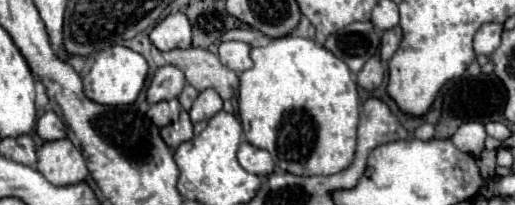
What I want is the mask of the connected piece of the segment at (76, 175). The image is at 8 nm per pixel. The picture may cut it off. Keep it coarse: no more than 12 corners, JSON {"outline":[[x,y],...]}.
{"outline":[[68,138],[38,148],[36,170],[54,186],[88,176]]}

